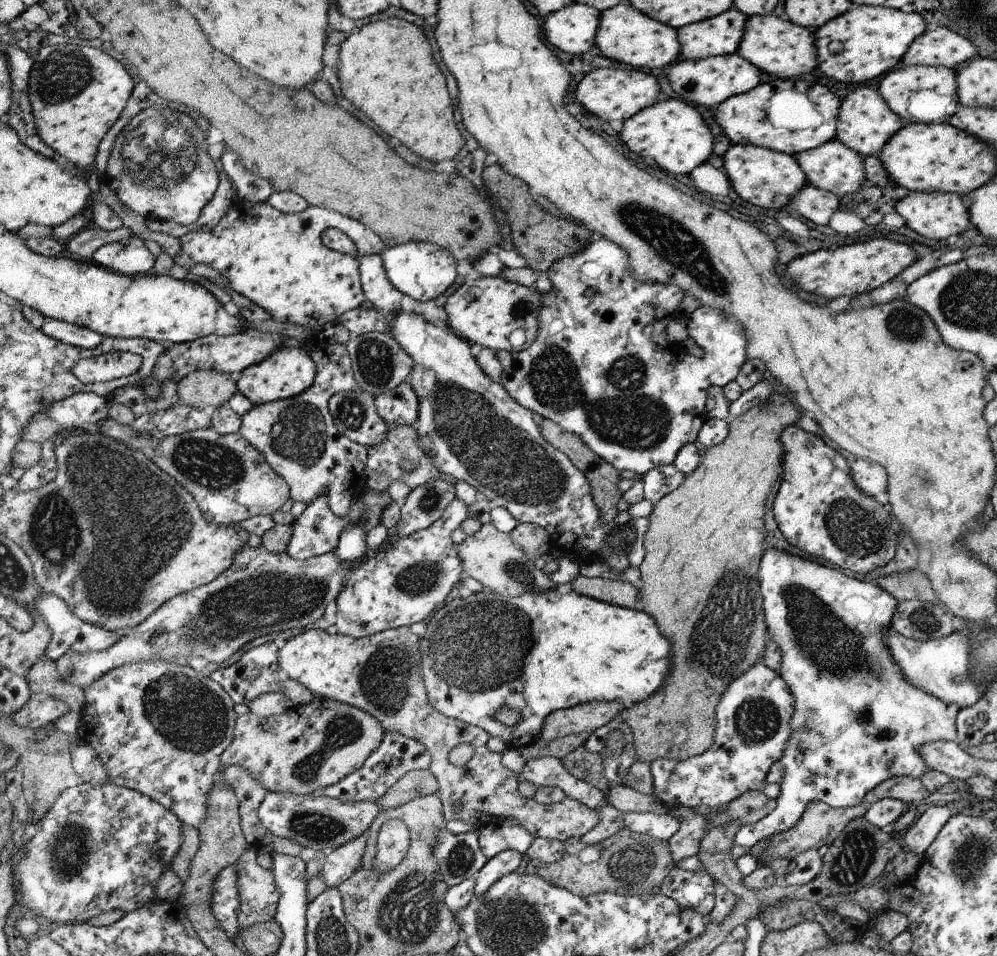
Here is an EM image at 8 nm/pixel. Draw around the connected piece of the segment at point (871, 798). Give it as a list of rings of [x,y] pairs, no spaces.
[[[902,775],[882,781],[874,789],[869,790],[864,798],[864,803],[866,806],[871,806],[883,798],[898,799],[907,803],[920,803],[928,796],[930,793],[920,778]]]

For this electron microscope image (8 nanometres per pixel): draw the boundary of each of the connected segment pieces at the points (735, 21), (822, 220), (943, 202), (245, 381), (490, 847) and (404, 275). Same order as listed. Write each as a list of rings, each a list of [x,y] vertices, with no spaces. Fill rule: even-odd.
[[[728,9],[718,16],[683,26],[678,30],[678,37],[684,58],[699,61],[736,53],[747,22],[747,15]]]
[[[808,184],[789,200],[789,206],[802,218],[824,225],[829,224],[830,217],[839,210],[839,197]]]
[[[910,191],[895,204],[895,212],[905,220],[908,228],[932,240],[944,240],[952,234],[960,236],[964,230],[972,227],[971,216],[958,193],[927,193]]]
[[[284,343],[282,348],[276,349],[262,362],[244,369],[237,381],[237,390],[253,405],[264,405],[270,401],[296,397],[303,393],[314,382],[315,374],[316,365],[308,352],[300,347],[300,344]]]
[[[499,821],[479,828],[478,836],[479,845],[489,859],[507,850],[517,850],[524,854],[534,839],[525,827]]]
[[[424,241],[392,242],[380,255],[390,282],[402,294],[426,302],[444,294],[456,280],[456,259],[444,247]]]

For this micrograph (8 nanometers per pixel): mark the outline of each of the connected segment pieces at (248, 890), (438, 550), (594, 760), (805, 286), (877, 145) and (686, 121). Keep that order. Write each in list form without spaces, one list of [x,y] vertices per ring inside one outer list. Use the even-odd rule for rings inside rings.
[[[248,848],[236,862],[239,868],[239,899],[241,902],[238,921],[242,929],[271,921],[278,913],[279,886],[275,880],[274,871],[260,867],[256,861],[257,856],[256,851]]]
[[[456,496],[447,506],[446,512],[434,525],[427,529],[416,531],[407,537],[400,537],[398,541],[389,541],[379,551],[369,554],[350,570],[342,592],[336,597],[337,613],[336,626],[340,633],[354,638],[371,637],[373,634],[386,629],[410,627],[410,632],[420,638],[425,634],[430,618],[434,616],[434,608],[444,602],[444,598],[454,592],[452,588],[458,584],[462,574],[463,562],[456,554],[452,532],[466,521],[468,506]]]
[[[583,745],[570,752],[569,755],[563,756],[561,761],[572,776],[595,786],[598,790],[607,794],[611,785],[605,777],[604,759],[602,753],[590,753]]]
[[[877,237],[866,242],[846,244],[834,250],[819,249],[808,253],[788,266],[788,274],[790,280],[794,280],[802,290],[824,296],[828,300],[834,300],[839,296],[854,298],[898,278],[918,257],[912,245]]]
[[[869,84],[855,86],[853,91],[844,97],[843,106],[840,109],[836,138],[847,147],[860,153],[863,157],[878,156],[883,146],[904,125],[908,124],[906,119],[900,118],[895,111],[888,106],[879,90],[870,88]]]
[[[669,98],[655,102],[634,117],[627,118],[617,134],[630,150],[642,156],[650,156],[660,168],[676,176],[690,174],[693,168],[706,163],[714,144],[714,138],[702,116],[690,104],[684,104],[684,101],[682,98]]]

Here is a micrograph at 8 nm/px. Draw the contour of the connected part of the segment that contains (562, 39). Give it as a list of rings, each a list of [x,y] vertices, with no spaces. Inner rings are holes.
[[[574,1],[546,17],[544,36],[562,52],[581,55],[595,48],[601,18],[599,10]]]

